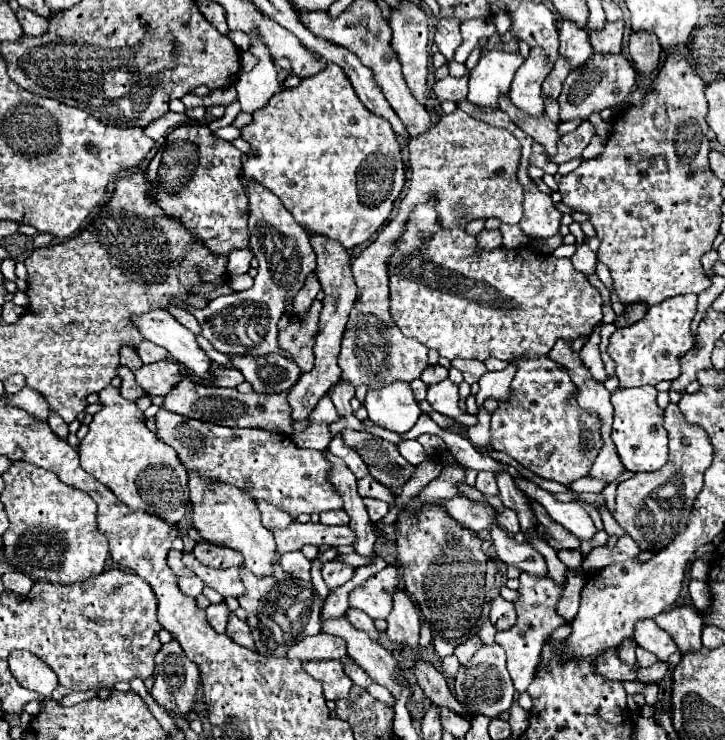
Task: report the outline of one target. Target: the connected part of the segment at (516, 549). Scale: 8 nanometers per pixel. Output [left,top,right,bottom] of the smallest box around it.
[488,518,548,576]

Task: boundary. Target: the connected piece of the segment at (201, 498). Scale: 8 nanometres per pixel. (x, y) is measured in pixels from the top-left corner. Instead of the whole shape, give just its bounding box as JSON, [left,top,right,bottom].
[188,472,276,576]

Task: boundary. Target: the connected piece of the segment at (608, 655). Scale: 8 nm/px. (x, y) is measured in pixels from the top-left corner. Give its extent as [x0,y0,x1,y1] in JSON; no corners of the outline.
[596,650,638,682]

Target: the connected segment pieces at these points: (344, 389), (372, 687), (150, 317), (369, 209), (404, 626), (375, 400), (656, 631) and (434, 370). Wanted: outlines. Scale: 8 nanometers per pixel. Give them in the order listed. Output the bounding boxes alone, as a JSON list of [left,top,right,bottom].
[[328,380,354,418],[364,680,394,708],[132,308,210,378],[242,62,406,250],[388,590,420,648],[364,382,422,434],[634,620,678,662],[420,366,448,386]]

